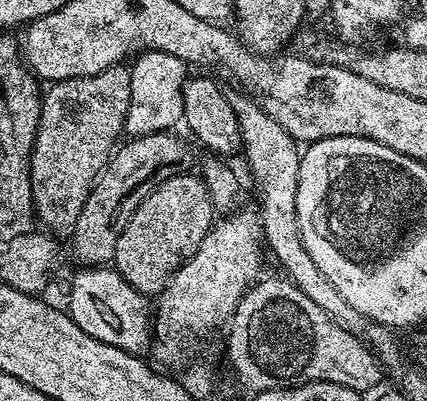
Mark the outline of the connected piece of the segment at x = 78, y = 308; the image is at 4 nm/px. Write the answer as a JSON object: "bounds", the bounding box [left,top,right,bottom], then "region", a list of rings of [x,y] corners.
{"bounds":[66,267,150,354],"region":[[[84,267],[79,270],[80,274],[72,281],[72,290],[68,293],[68,305],[66,312],[68,316],[86,331],[94,339],[106,343],[110,347],[118,347],[127,353],[143,354],[150,345],[150,305],[145,298],[135,289],[122,279],[122,275],[117,273],[112,267]]]}

